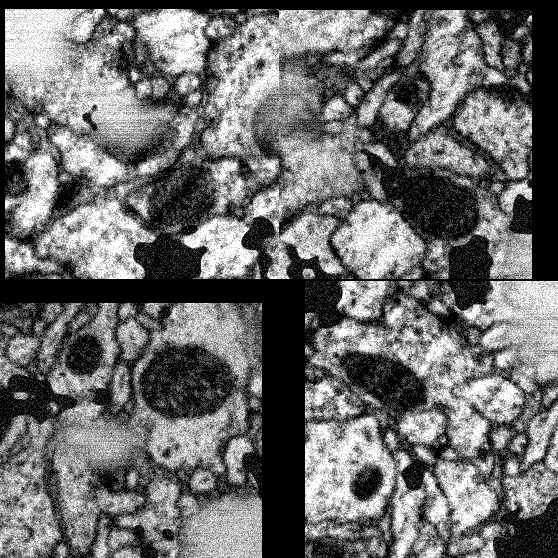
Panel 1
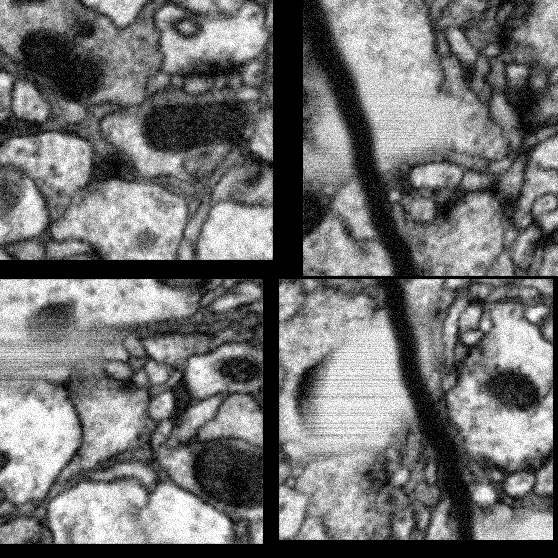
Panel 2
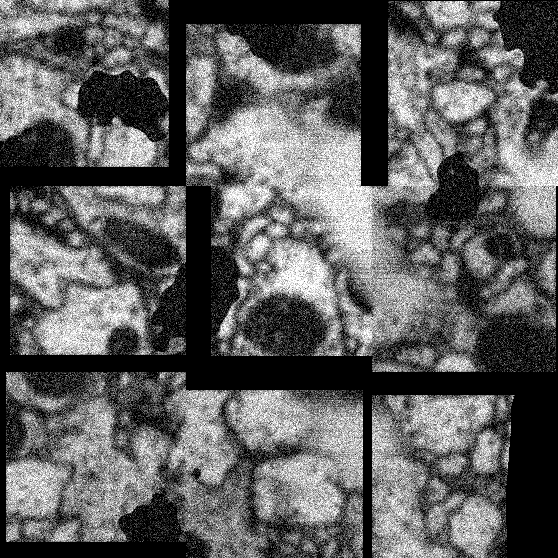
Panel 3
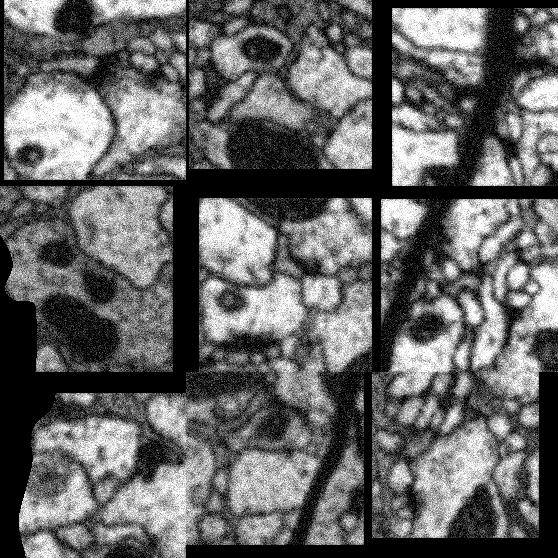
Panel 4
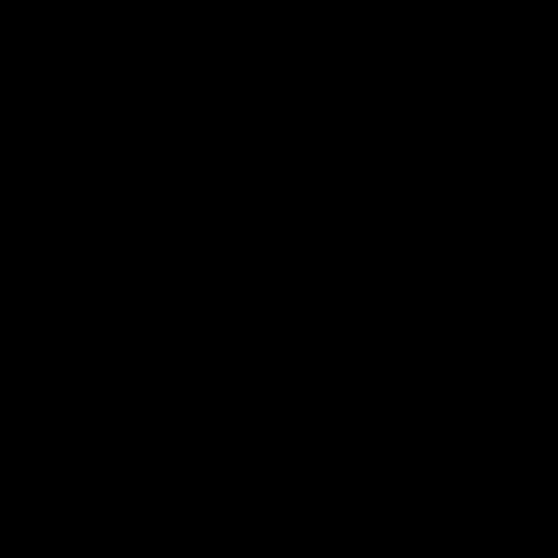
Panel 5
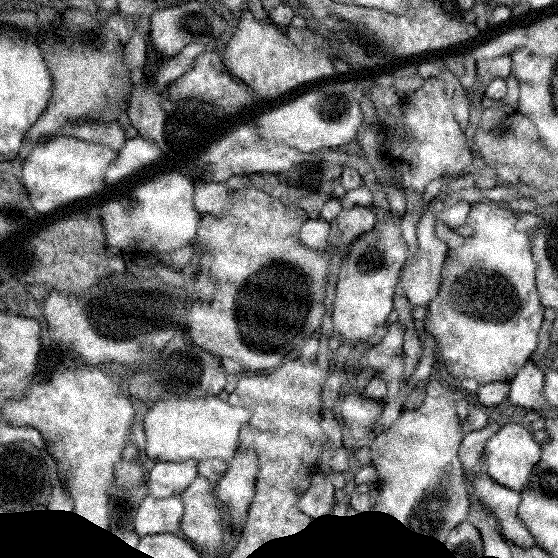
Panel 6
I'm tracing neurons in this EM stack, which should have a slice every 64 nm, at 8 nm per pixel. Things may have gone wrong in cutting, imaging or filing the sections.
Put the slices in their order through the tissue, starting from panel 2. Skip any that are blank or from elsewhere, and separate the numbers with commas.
2, 4, 6, 3, 1

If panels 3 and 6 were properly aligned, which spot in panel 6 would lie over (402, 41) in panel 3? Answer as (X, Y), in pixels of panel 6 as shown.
(444, 17)

